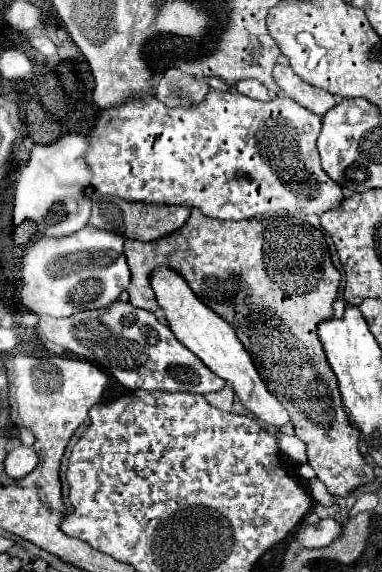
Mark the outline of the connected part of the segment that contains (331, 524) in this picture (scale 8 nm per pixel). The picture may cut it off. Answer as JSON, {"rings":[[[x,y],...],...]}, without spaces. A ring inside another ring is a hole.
{"rings":[[[324,518],[318,524],[308,524],[302,526],[294,538],[304,546],[304,548],[324,548],[330,546],[338,536],[342,534],[342,526],[334,518]]]}

